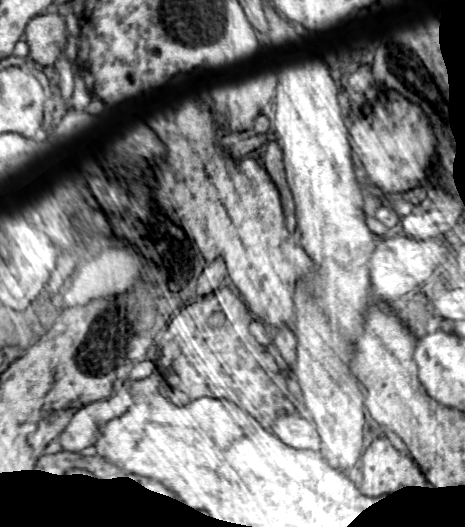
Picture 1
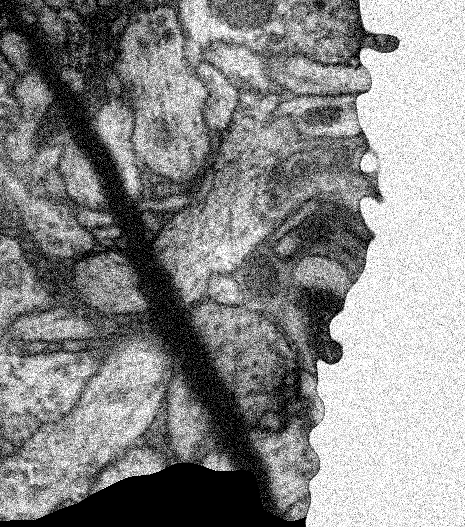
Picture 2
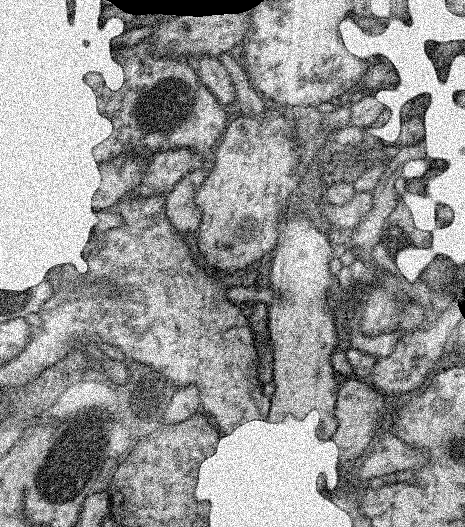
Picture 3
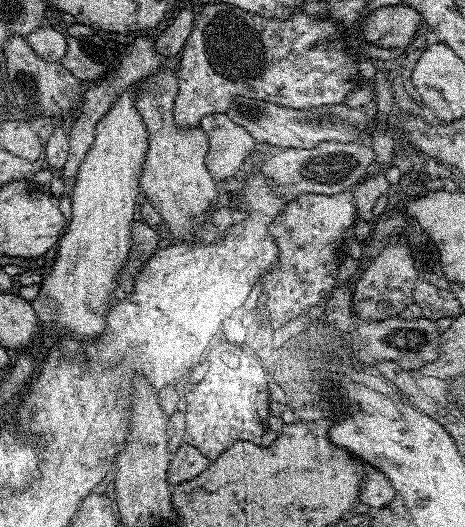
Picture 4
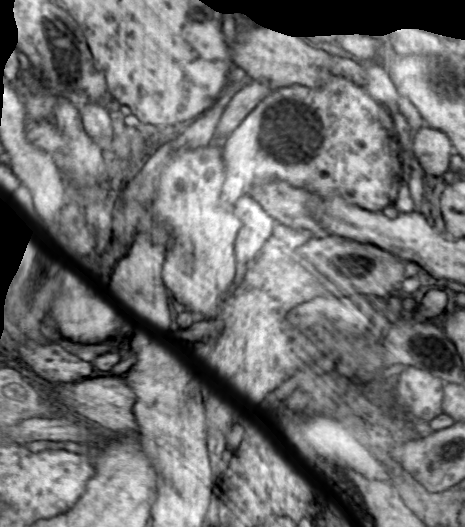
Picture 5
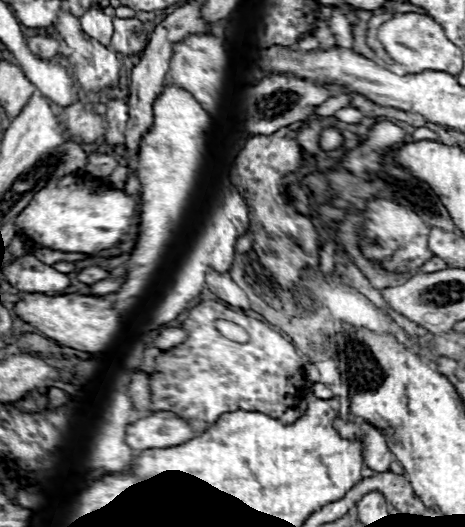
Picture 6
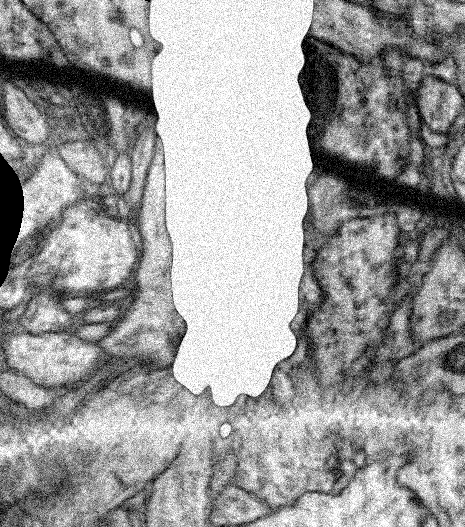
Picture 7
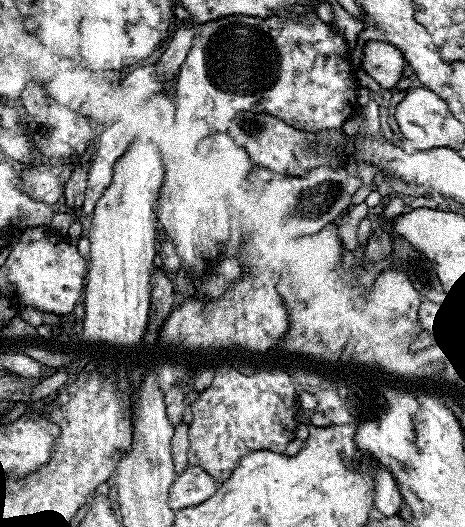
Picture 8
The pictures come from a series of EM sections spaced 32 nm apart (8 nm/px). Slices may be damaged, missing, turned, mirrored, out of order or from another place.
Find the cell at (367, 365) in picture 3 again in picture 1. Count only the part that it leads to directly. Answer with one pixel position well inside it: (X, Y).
(388, 217)

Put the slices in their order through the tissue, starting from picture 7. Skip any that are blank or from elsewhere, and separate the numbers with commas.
7, 4, 8, 6, 1, 5, 2, 3

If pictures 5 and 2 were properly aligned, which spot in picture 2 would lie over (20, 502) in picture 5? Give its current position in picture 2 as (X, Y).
(20, 410)

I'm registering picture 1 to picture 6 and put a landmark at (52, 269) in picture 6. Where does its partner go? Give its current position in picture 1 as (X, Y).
(413, 211)

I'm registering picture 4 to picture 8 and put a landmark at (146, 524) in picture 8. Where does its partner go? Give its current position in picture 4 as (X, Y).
(144, 506)

